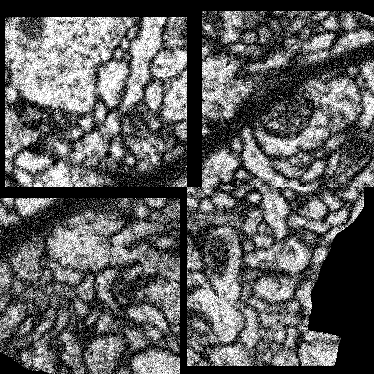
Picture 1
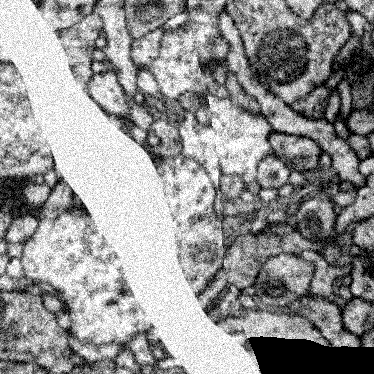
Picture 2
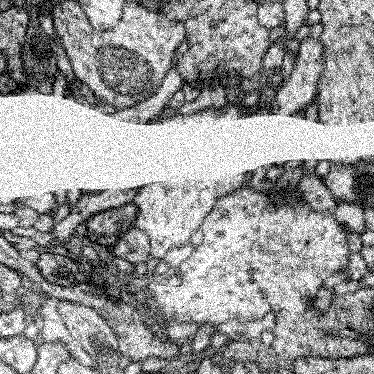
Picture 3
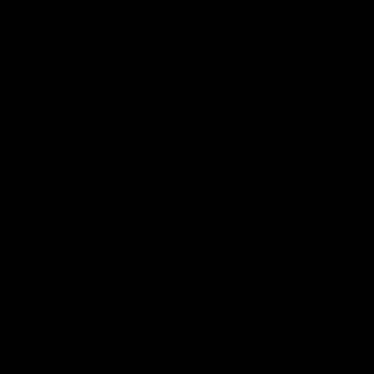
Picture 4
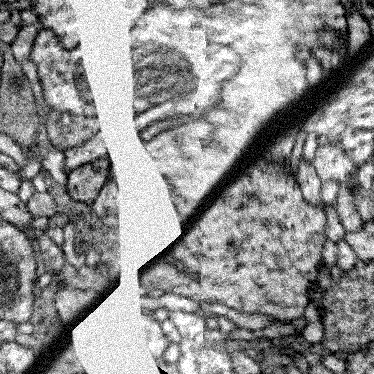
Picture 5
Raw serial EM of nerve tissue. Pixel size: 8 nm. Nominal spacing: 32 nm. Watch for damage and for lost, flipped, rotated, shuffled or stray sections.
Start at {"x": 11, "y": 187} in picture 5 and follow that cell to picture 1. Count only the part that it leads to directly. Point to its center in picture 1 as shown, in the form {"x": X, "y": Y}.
{"x": 335, "y": 219}

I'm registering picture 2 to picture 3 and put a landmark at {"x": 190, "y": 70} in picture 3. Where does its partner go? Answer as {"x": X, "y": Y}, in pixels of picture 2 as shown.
{"x": 220, "y": 52}

